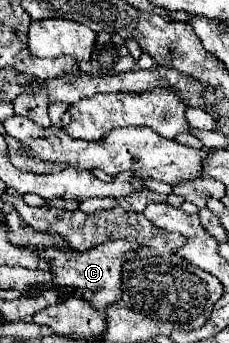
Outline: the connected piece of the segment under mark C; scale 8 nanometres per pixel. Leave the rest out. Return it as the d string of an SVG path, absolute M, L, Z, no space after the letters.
M105 241L97 247L93 247L91 251L85 253L63 253L59 249L45 249L45 257L53 257L53 269L51 273L55 275L55 279L51 281L53 287L65 287L67 291L81 291L85 295L85 299L91 303L91 307L95 307L97 311L105 311L107 305L113 305L115 301L121 299L121 271L123 271L123 263L127 261L129 253L137 253L141 247L133 245L129 241Z

